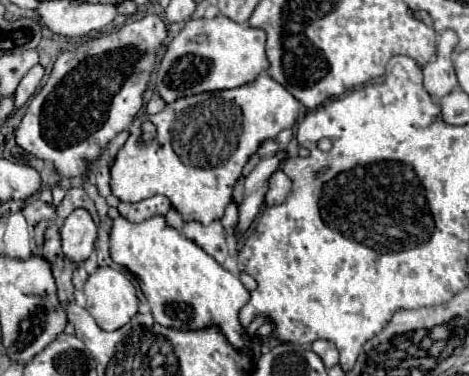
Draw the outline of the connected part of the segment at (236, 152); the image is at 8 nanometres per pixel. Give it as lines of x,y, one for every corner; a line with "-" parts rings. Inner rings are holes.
266,72
260,74
254,82
248,82
234,90
180,98
174,104
168,104
160,114
154,116
142,114
130,124
130,138
120,148
120,152
114,158
114,164
110,166
112,194
118,196
122,202
140,202
144,198
162,194
170,198
172,206
182,214
186,222
194,220
210,224
214,220
220,220
224,208
232,202
232,188
240,178
248,158
256,154
258,146
264,140
276,138
286,128
294,128
294,96
282,84
272,80
-
144,122
152,122
156,126
156,138
150,142
140,142
-
176,122
186,124
186,136
174,134

